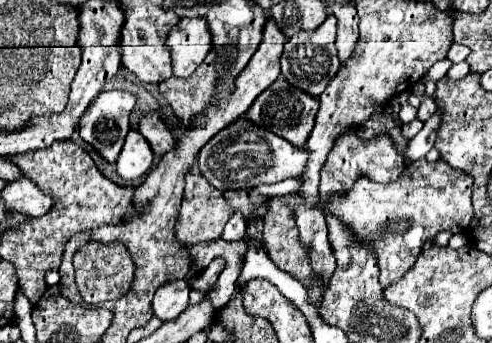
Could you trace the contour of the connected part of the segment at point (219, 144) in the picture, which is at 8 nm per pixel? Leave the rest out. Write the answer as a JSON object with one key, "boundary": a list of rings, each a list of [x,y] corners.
{"boundary":[[[239,116],[233,124],[217,132],[197,154],[201,174],[219,190],[249,190],[259,184],[275,184],[285,178],[299,178],[305,170],[307,154],[285,138]]]}

